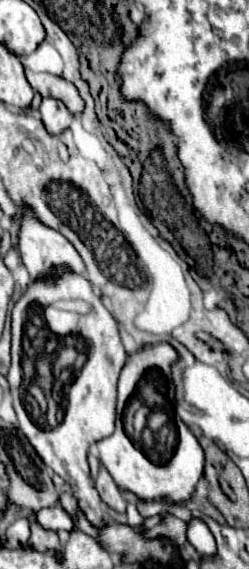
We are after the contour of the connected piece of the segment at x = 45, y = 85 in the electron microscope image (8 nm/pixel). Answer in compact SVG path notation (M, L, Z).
M25 68L25 74L27 74L27 80L29 84L41 92L43 98L51 96L51 98L59 98L67 104L67 108L75 114L75 116L81 116L83 114L83 108L85 108L85 102L83 98L79 96L79 90L67 82L65 78L59 78L59 76L53 76L53 74L35 74L31 72L29 68Z

